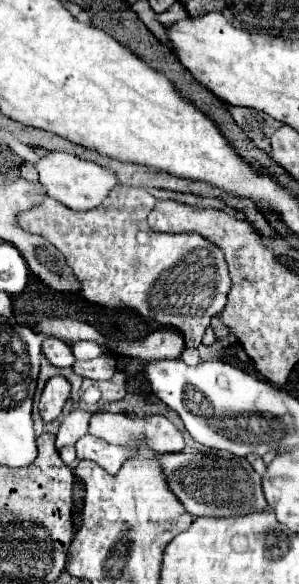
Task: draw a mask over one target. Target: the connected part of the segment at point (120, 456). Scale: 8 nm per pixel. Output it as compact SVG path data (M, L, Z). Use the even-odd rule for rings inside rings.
M86 434L76 442L76 456L80 460L84 458L94 460L104 470L108 470L108 474L116 474L116 470L120 470L120 466L130 456L130 452L124 446L112 446L102 438Z

